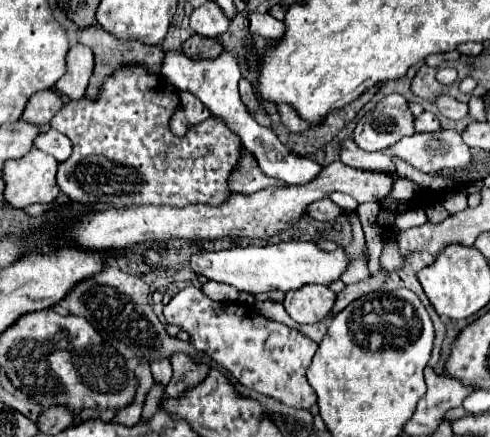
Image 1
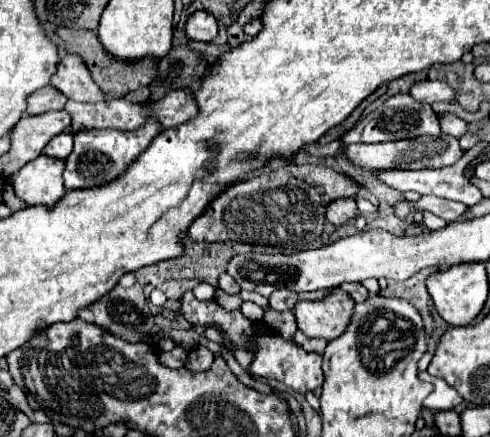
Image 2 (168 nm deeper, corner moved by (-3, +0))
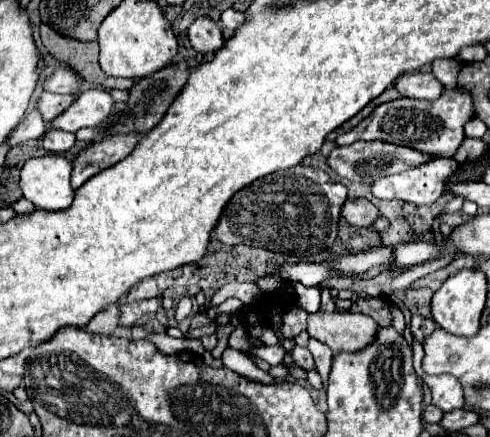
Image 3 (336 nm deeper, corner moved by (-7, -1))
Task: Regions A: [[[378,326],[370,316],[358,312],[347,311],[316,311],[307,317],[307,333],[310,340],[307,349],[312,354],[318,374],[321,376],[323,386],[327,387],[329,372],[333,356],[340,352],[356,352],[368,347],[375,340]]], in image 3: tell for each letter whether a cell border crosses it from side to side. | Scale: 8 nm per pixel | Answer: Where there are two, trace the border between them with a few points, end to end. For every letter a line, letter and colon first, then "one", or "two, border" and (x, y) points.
A: two, border (310, 337), (322, 341), (334, 354)

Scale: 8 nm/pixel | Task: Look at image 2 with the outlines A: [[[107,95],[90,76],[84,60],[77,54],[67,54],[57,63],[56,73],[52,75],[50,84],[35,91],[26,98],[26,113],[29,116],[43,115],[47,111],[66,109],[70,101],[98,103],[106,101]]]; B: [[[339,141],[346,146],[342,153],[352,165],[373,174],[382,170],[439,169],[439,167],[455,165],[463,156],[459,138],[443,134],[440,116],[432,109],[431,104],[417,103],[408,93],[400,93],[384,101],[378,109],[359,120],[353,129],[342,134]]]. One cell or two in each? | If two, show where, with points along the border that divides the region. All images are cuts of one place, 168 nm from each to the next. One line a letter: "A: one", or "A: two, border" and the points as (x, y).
A: two, border (50, 84), (60, 92), (70, 100)
B: two, border (443, 134), (439, 136), (424, 134), (413, 138), (372, 143), (356, 141), (346, 146)

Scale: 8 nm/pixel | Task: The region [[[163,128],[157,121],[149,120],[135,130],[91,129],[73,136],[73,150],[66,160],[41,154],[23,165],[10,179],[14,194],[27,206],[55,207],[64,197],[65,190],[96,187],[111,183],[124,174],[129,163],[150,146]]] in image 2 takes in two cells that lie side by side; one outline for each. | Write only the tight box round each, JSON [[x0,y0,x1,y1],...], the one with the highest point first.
[[63,120,163,190],[10,155,65,207]]

